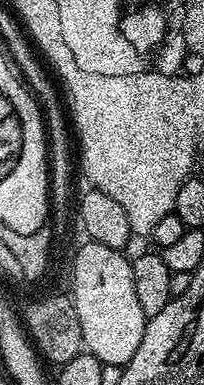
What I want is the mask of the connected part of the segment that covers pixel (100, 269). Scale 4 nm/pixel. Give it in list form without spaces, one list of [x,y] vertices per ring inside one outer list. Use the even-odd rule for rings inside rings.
[[[84,241],[74,252],[76,259],[71,289],[76,294],[78,325],[84,327],[84,347],[104,365],[123,368],[130,357],[138,353],[146,322],[138,293],[134,293],[134,273],[129,256],[124,251],[115,251],[91,241]]]

